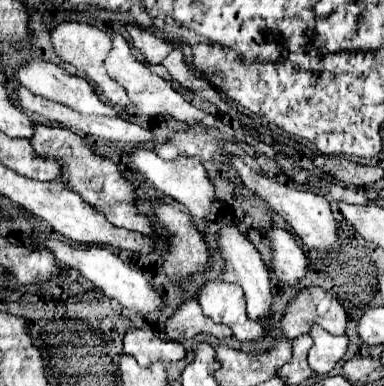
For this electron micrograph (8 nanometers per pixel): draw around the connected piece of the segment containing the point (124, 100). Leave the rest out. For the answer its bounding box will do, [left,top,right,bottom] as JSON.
[52,22,132,106]

